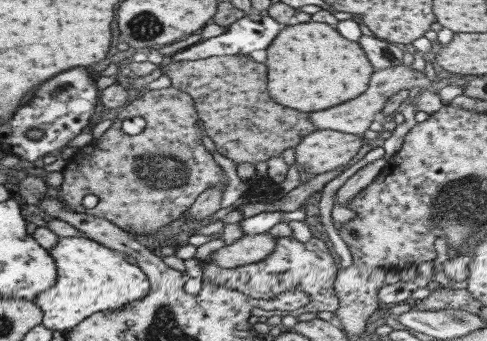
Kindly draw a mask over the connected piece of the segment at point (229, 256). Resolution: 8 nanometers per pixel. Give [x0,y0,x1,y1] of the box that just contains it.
[210,233,278,269]

